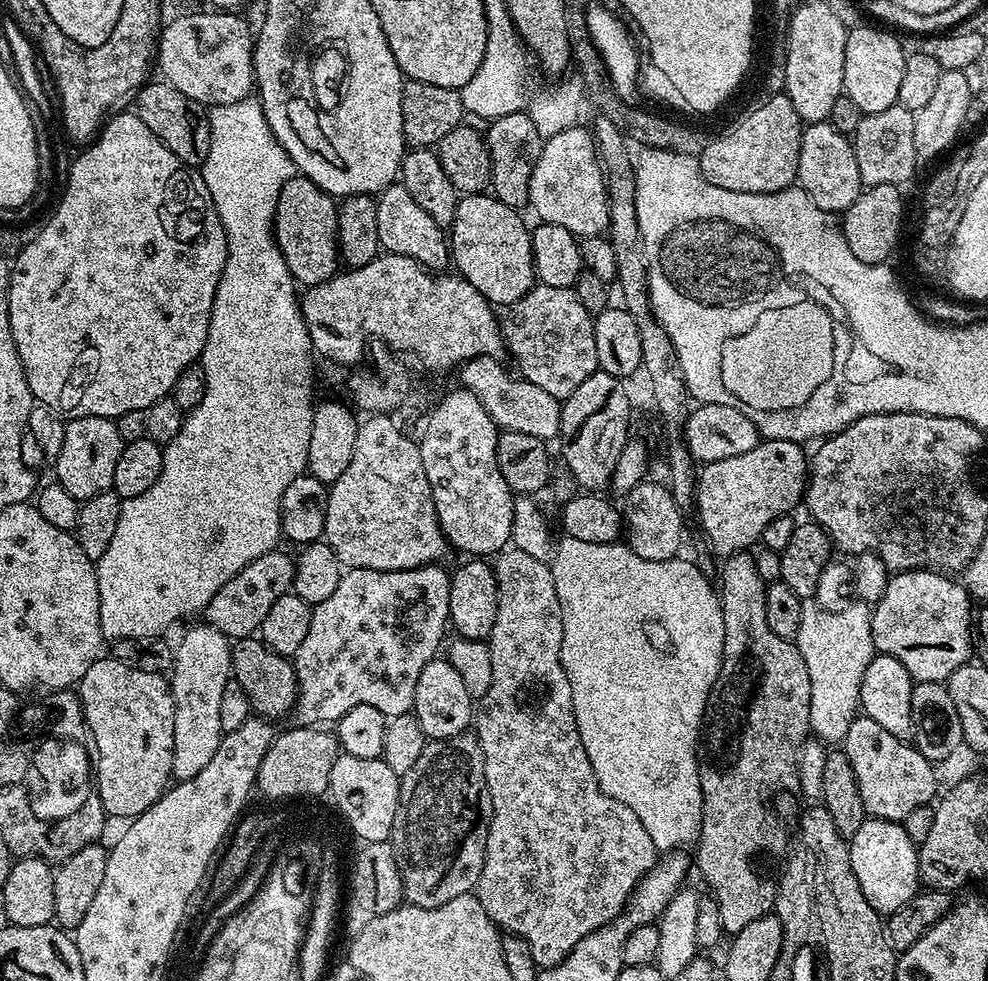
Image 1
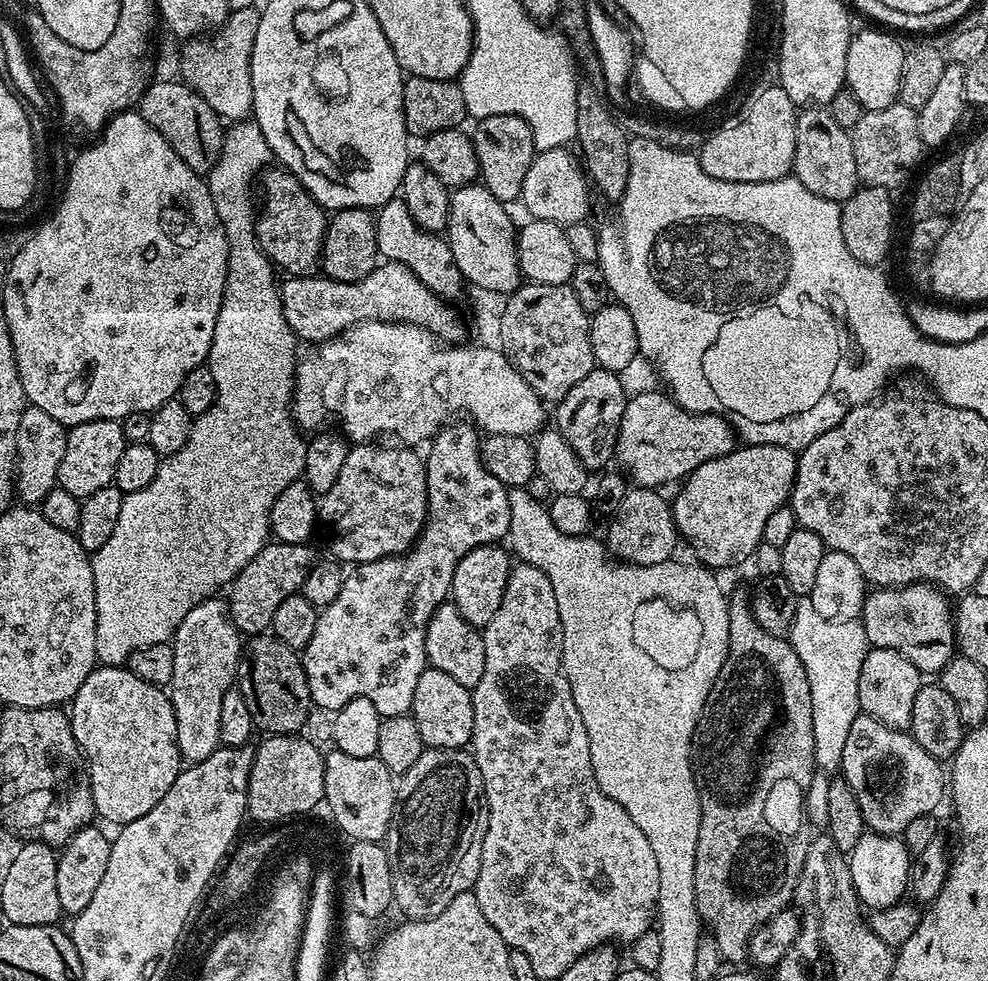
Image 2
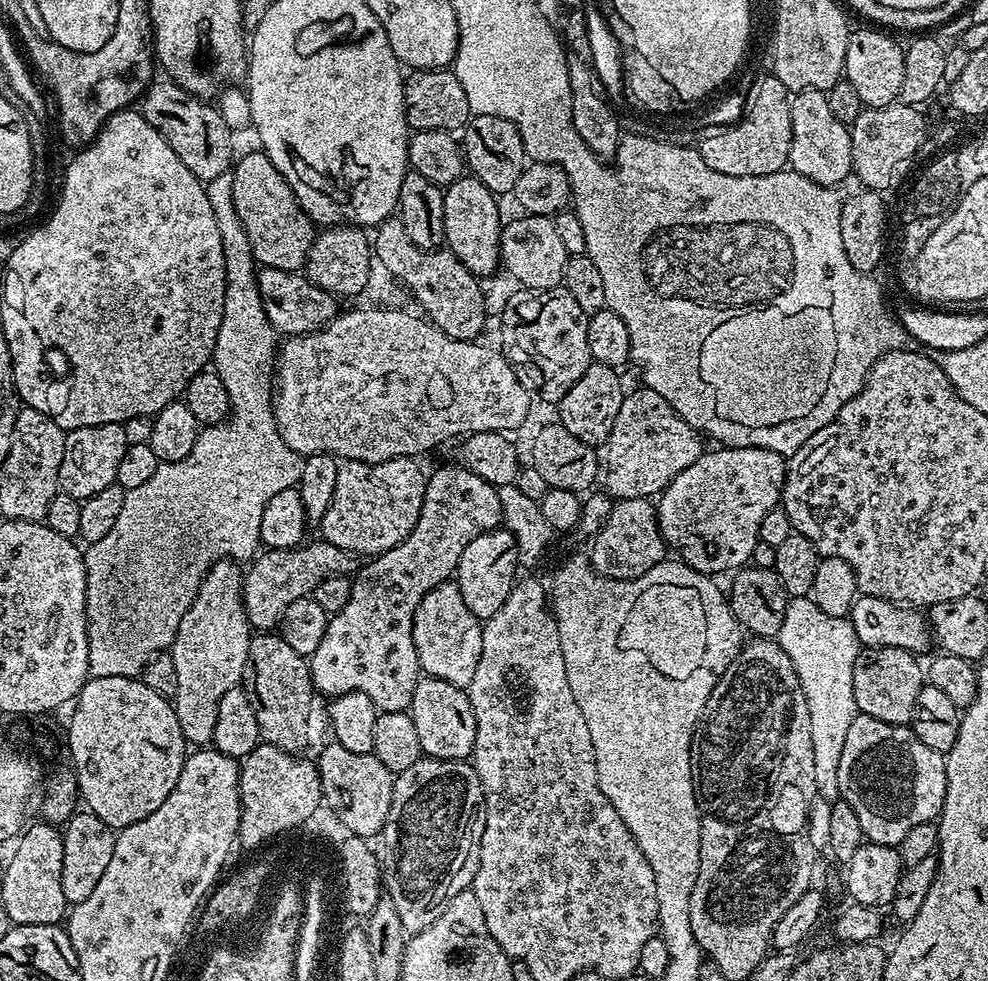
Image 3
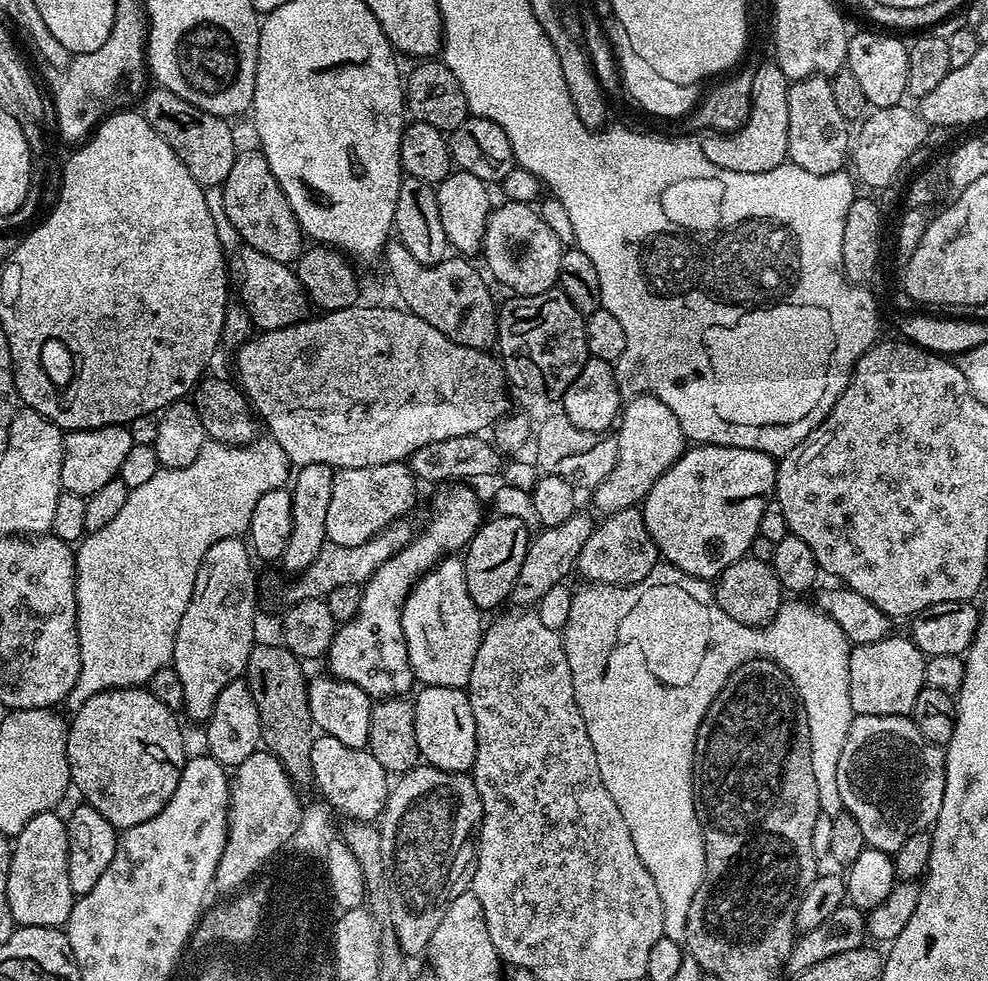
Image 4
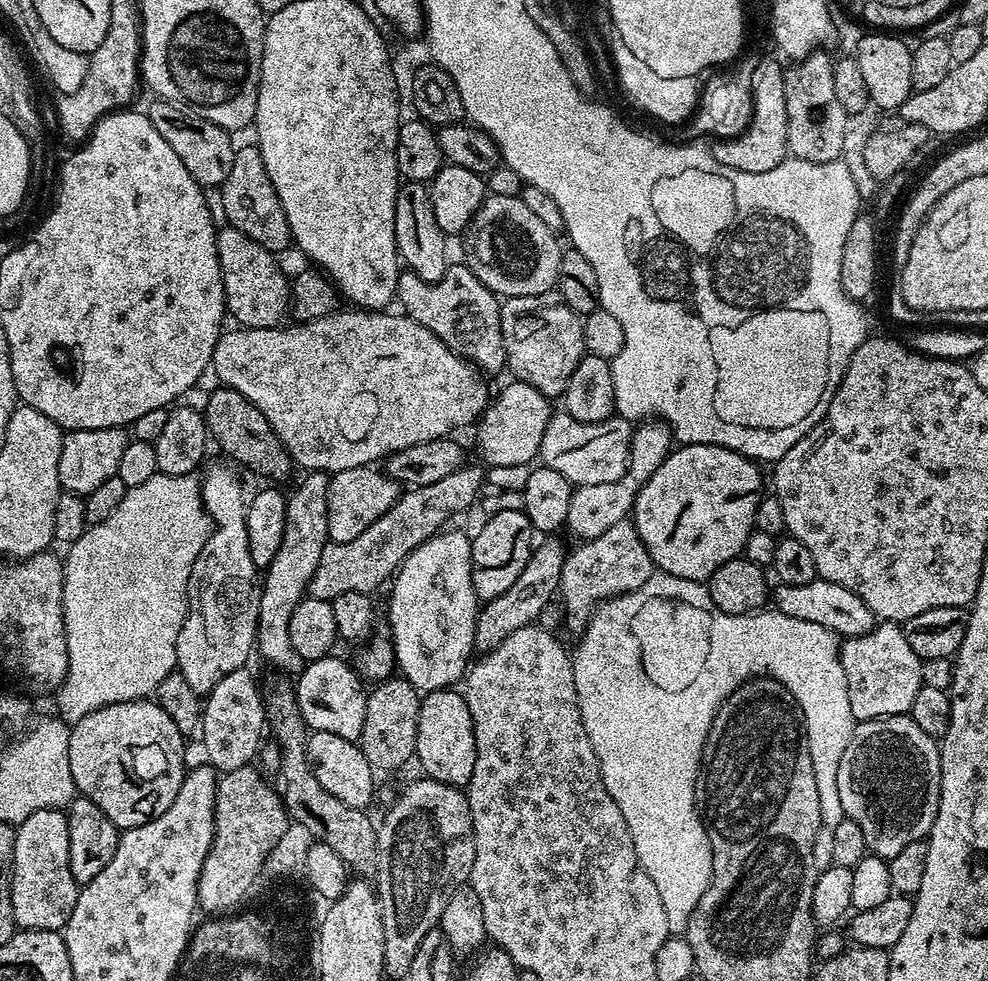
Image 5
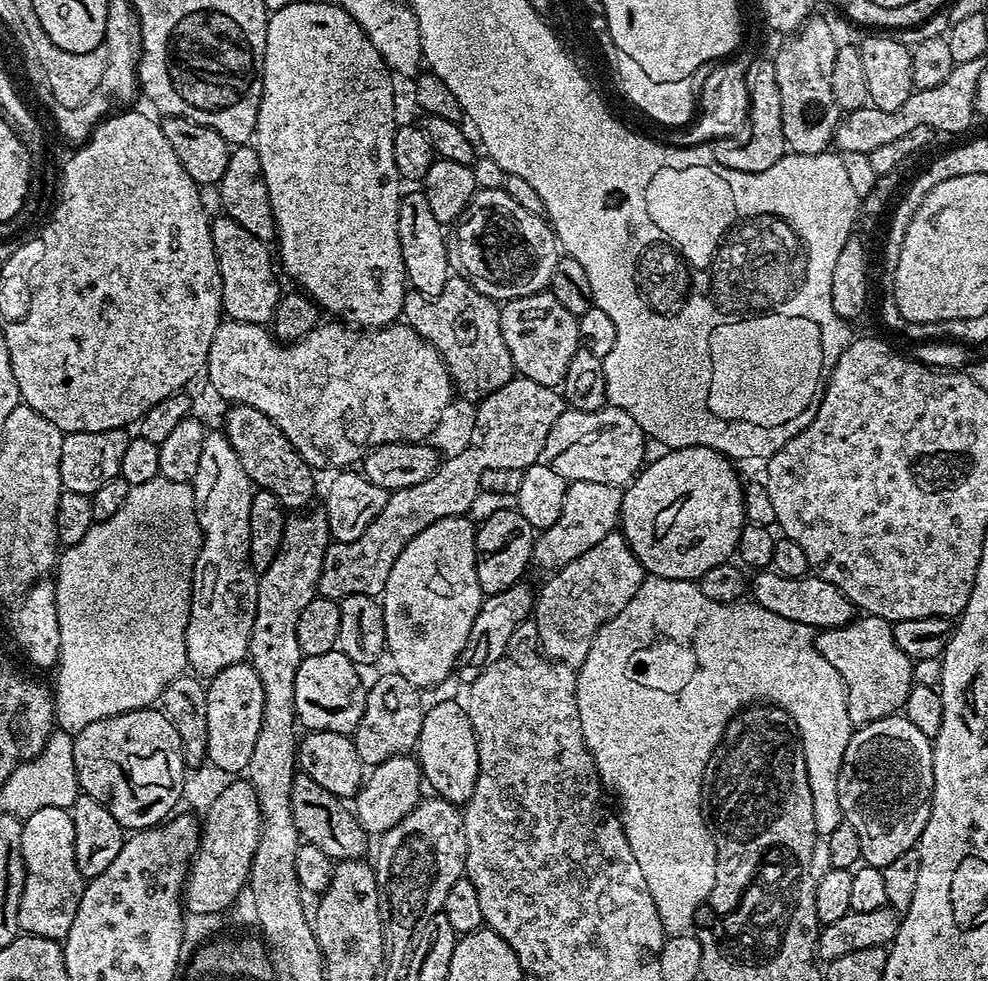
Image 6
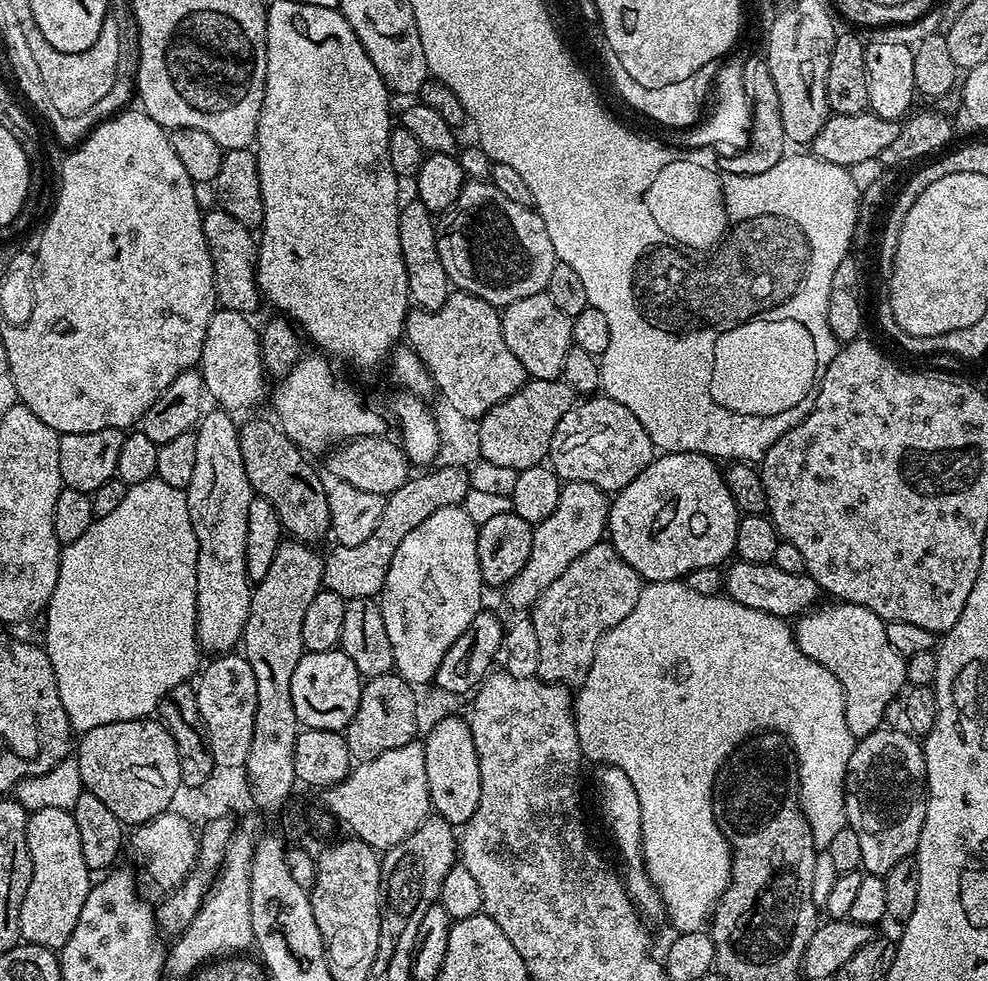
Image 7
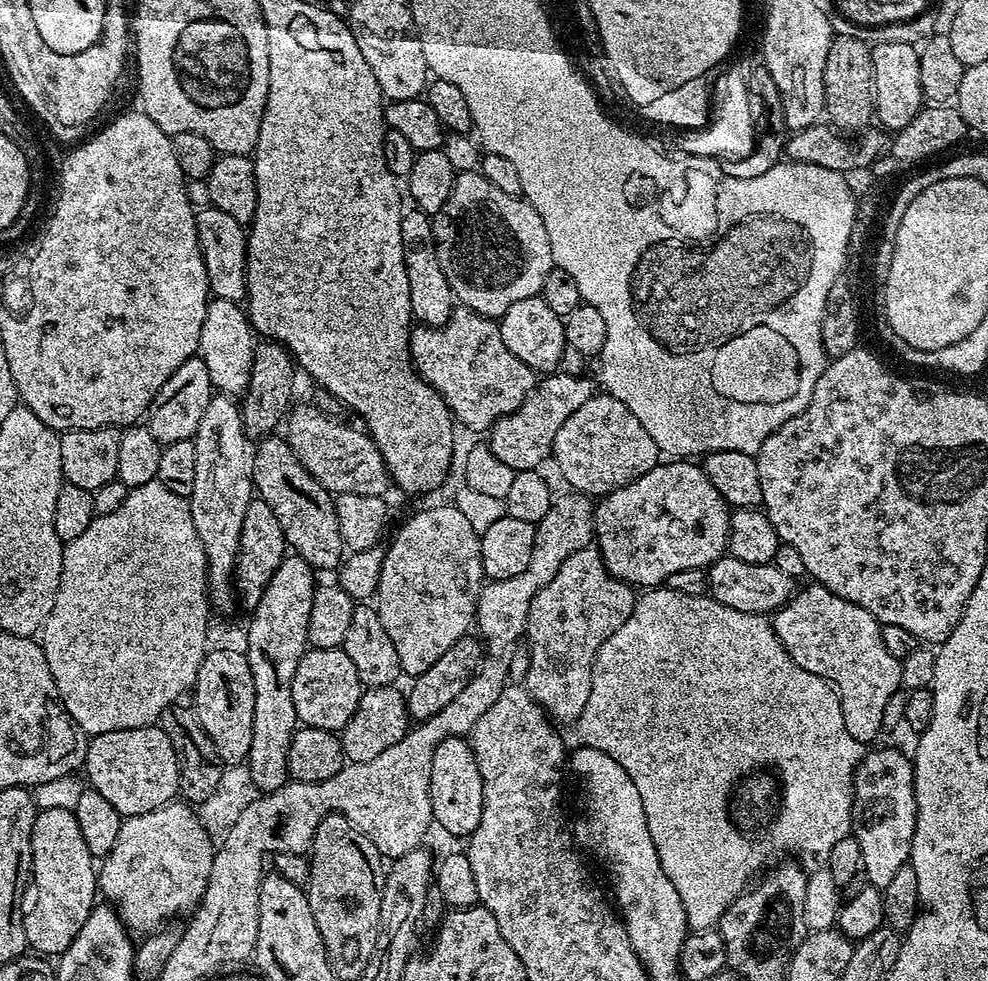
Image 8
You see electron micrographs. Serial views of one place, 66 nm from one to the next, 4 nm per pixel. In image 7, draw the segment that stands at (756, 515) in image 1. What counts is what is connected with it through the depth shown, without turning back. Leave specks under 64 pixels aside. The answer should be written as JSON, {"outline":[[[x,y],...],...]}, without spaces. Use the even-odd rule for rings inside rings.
{"outline":[[[665,452],[657,455],[634,482],[611,497],[606,536],[613,550],[634,566],[641,580],[680,580],[694,570],[702,570],[702,566],[723,565],[729,559],[727,556],[735,553],[740,517],[721,465],[713,457],[700,452]]]}

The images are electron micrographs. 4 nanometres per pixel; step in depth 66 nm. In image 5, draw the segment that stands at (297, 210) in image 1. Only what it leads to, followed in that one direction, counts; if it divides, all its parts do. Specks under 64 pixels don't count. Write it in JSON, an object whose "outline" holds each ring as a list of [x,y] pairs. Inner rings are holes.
{"outline":[[[241,143],[237,147],[234,166],[230,166],[230,174],[226,174],[219,189],[225,221],[231,227],[242,230],[246,238],[258,242],[258,246],[273,254],[280,254],[287,244],[293,243],[292,231],[286,222],[286,210],[282,210],[278,190],[274,190],[274,182],[270,182],[270,174],[266,174],[266,166],[255,143]]]}

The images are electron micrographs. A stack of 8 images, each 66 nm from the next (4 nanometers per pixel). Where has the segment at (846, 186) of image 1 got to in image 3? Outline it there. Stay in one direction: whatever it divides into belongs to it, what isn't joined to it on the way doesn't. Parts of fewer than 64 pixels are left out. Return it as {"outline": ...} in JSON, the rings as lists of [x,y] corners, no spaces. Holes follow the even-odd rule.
{"outline":[[[807,88],[805,92],[795,93],[791,101],[792,145],[788,155],[791,171],[827,188],[840,186],[847,176],[853,175],[849,125],[834,118],[827,95],[821,89]]]}

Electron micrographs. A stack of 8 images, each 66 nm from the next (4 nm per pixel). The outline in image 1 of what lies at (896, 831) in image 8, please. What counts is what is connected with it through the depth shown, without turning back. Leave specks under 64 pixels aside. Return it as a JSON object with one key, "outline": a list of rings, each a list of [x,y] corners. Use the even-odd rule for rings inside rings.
{"outline":[[[860,714],[850,722],[842,751],[850,758],[850,766],[854,766],[858,794],[862,794],[862,806],[871,819],[903,822],[910,810],[933,803],[937,795],[933,761],[924,757],[909,741],[894,738],[894,734],[882,730],[882,726],[870,717]]]}

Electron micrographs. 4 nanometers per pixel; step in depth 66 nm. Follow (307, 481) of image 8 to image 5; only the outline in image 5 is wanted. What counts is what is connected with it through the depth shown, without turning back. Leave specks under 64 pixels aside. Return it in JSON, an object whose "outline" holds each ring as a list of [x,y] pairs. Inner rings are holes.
{"outline":[[[216,386],[208,396],[208,401],[202,404],[204,420],[208,423],[209,437],[228,456],[233,456],[240,464],[245,464],[252,472],[265,476],[265,481],[280,482],[291,474],[294,461],[284,449],[284,444],[274,434],[270,422],[266,422],[266,414],[254,406],[238,390],[227,386]]]}

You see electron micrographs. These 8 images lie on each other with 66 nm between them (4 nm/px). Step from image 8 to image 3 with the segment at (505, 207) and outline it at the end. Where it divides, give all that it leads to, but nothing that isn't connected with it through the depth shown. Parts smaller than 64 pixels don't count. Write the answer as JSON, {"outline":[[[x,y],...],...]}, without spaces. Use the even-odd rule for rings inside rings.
{"outline":[[[520,214],[517,220],[503,225],[500,230],[500,250],[503,271],[508,271],[520,288],[561,287],[569,254],[558,238],[556,221],[550,216]]]}

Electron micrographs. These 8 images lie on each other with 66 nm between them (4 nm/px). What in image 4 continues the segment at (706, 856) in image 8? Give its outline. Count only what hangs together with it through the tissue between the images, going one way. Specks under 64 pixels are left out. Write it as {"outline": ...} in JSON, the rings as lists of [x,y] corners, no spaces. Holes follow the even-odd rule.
{"outline":[[[667,562],[657,563],[646,578],[637,584],[617,586],[615,584],[583,585],[572,596],[568,604],[568,621],[562,627],[562,639],[566,650],[566,662],[570,662],[570,678],[574,682],[574,698],[578,710],[582,710],[582,722],[586,722],[586,734],[590,734],[590,742],[594,746],[594,754],[598,758],[598,770],[604,788],[610,790],[610,798],[618,806],[622,818],[626,822],[626,830],[630,830],[630,838],[634,838],[634,850],[638,850],[638,858],[642,858],[642,866],[650,870],[650,878],[654,878],[654,886],[658,886],[658,898],[662,898],[662,914],[664,915],[664,934],[671,940],[683,941],[686,930],[686,914],[690,914],[690,902],[694,902],[694,894],[704,877],[706,870],[706,850],[704,849],[704,830],[700,826],[700,814],[696,810],[696,794],[692,786],[692,767],[696,761],[696,735],[700,729],[706,710],[714,702],[714,698],[722,690],[722,686],[730,678],[738,666],[748,660],[773,660],[785,674],[792,679],[796,687],[796,695],[804,706],[804,714],[808,718],[808,733],[812,743],[812,765],[814,766],[814,783],[818,786],[818,802],[821,813],[825,816],[837,816],[844,811],[842,794],[838,794],[838,758],[842,758],[842,746],[846,746],[846,734],[850,730],[850,722],[854,715],[850,706],[850,658],[853,645],[842,632],[842,626],[831,620],[825,612],[811,603],[803,604],[803,599],[792,598],[780,605],[778,614],[769,624],[762,628],[742,626],[742,622],[734,622],[726,610],[716,604],[714,588],[707,580],[686,574]]]}

